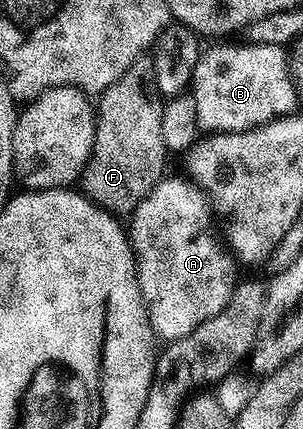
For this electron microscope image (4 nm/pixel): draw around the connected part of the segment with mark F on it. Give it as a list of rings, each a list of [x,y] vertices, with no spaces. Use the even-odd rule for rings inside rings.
[[[152,55],[140,56],[95,104],[97,134],[93,153],[79,181],[84,195],[118,218],[128,217],[166,175],[163,146],[163,97],[157,90]]]

